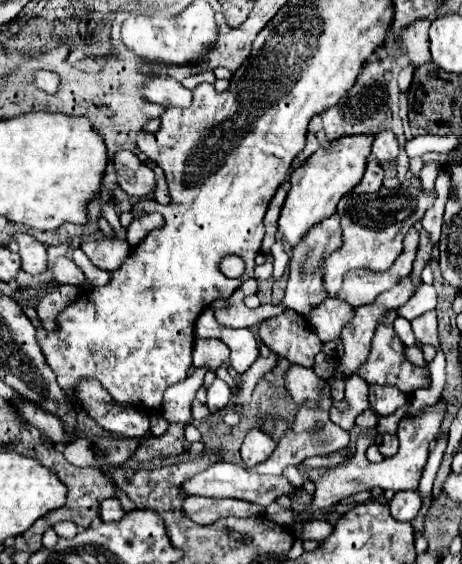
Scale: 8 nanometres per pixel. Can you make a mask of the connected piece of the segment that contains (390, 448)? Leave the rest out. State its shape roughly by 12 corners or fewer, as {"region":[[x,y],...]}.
{"region":[[378,434],[376,446],[384,456],[398,452],[398,436]]}

